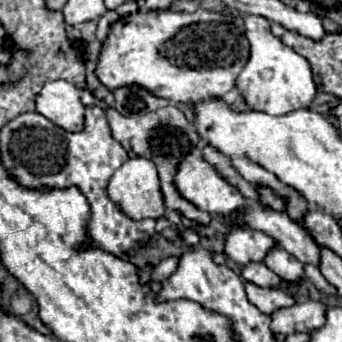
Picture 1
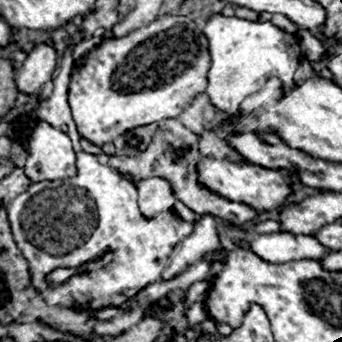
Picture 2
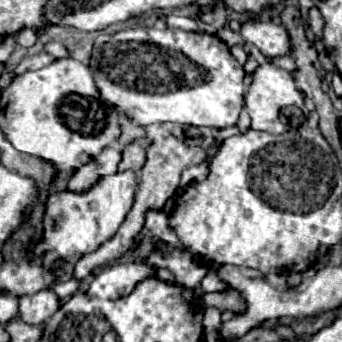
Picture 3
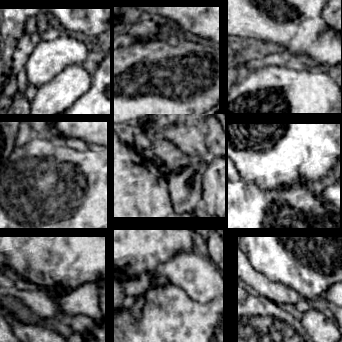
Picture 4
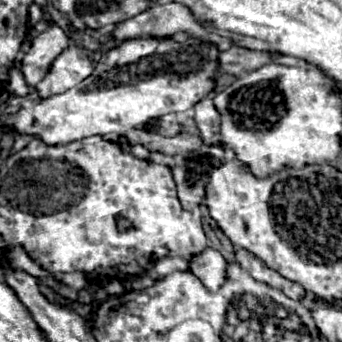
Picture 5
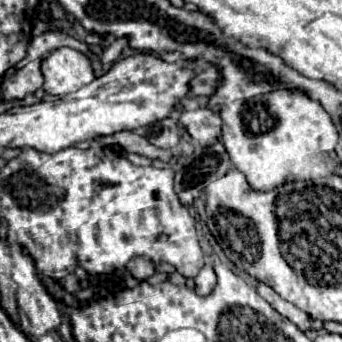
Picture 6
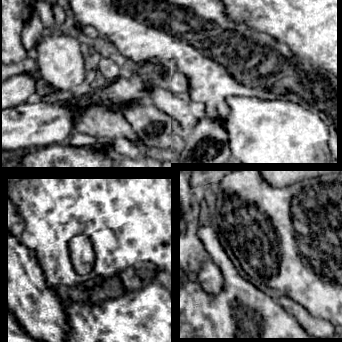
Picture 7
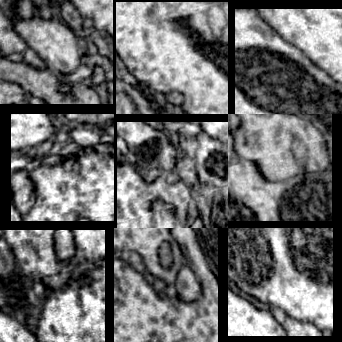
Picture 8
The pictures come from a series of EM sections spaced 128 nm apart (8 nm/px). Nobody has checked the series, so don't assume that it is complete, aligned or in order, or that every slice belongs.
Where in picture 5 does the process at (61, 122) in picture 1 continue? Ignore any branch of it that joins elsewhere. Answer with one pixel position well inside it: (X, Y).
(73, 65)

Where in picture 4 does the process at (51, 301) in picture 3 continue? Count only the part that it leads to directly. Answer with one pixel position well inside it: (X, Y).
(320, 328)

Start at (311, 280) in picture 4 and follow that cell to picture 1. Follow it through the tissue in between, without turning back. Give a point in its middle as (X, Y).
(197, 181)

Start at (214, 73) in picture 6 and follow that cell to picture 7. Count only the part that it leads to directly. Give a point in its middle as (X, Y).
(179, 84)

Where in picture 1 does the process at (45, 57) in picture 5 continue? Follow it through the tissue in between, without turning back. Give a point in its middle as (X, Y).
(87, 3)

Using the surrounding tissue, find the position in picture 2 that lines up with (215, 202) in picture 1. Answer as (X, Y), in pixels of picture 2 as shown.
(237, 193)

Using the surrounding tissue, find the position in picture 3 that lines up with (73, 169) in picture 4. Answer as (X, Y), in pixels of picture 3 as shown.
(261, 161)

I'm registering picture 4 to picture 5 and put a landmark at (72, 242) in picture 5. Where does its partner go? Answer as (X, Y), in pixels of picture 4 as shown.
(59, 254)

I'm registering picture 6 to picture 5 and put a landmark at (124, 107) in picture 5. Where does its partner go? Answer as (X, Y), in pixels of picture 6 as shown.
(125, 113)

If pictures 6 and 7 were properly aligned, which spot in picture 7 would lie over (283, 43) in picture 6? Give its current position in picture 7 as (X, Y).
(277, 35)

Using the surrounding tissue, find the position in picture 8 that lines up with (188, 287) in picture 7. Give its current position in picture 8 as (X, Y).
(169, 291)

